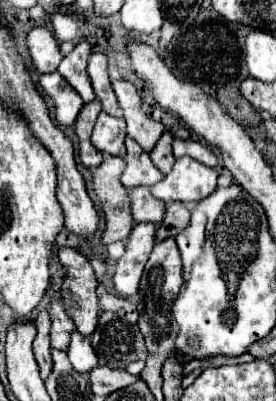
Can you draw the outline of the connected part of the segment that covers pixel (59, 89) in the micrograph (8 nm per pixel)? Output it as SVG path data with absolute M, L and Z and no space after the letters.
M42 74L38 84L42 86L42 92L52 98L54 110L56 110L56 122L62 126L72 126L74 118L78 116L78 110L82 108L82 100L72 90L72 86L66 84L66 80L60 74Z

